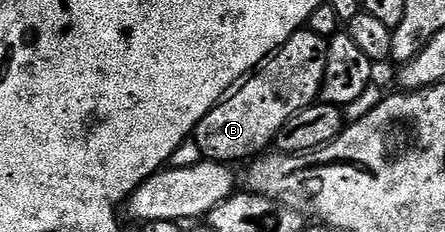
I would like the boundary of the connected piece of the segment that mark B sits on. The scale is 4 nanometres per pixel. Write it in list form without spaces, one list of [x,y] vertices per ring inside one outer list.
[[[295,32],[258,71],[248,75],[234,91],[215,104],[193,133],[203,160],[235,166],[238,160],[250,161],[266,153],[266,148],[276,143],[281,126],[320,99],[328,43],[328,37],[316,32]]]

